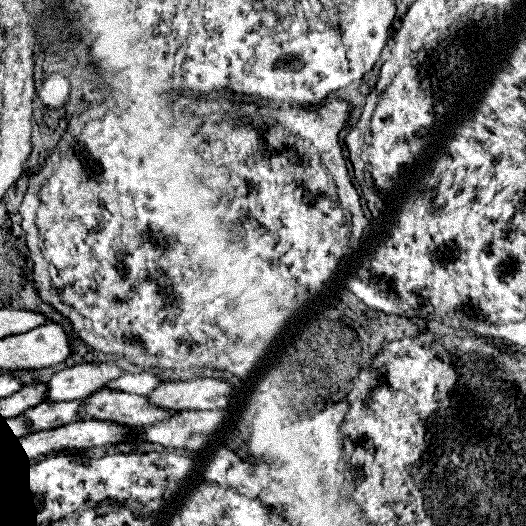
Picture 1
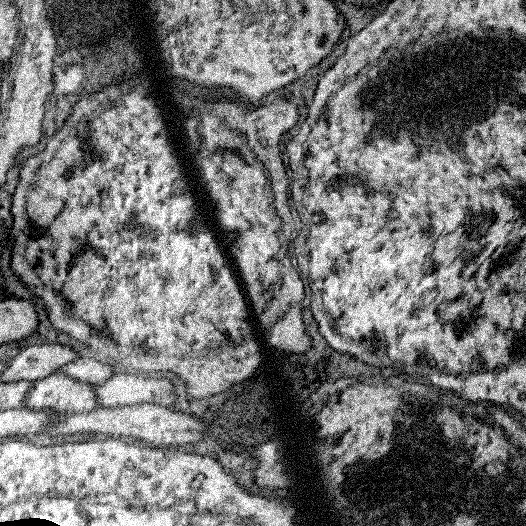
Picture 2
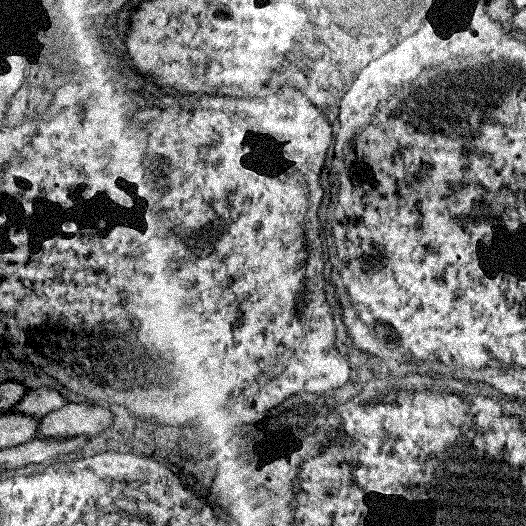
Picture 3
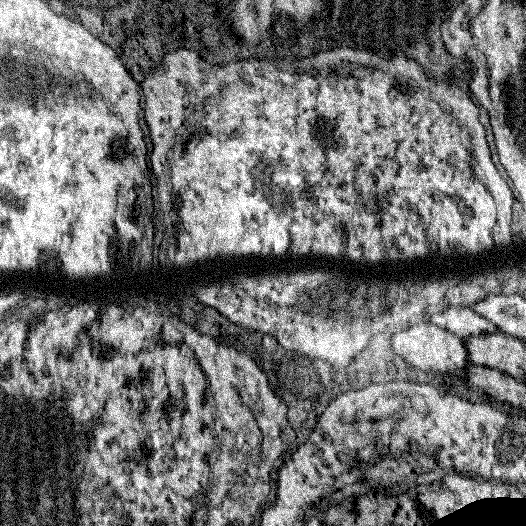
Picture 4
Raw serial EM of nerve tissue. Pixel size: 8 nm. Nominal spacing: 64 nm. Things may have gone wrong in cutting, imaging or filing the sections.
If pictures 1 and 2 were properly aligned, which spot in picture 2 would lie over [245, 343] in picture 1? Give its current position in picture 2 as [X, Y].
[200, 344]

